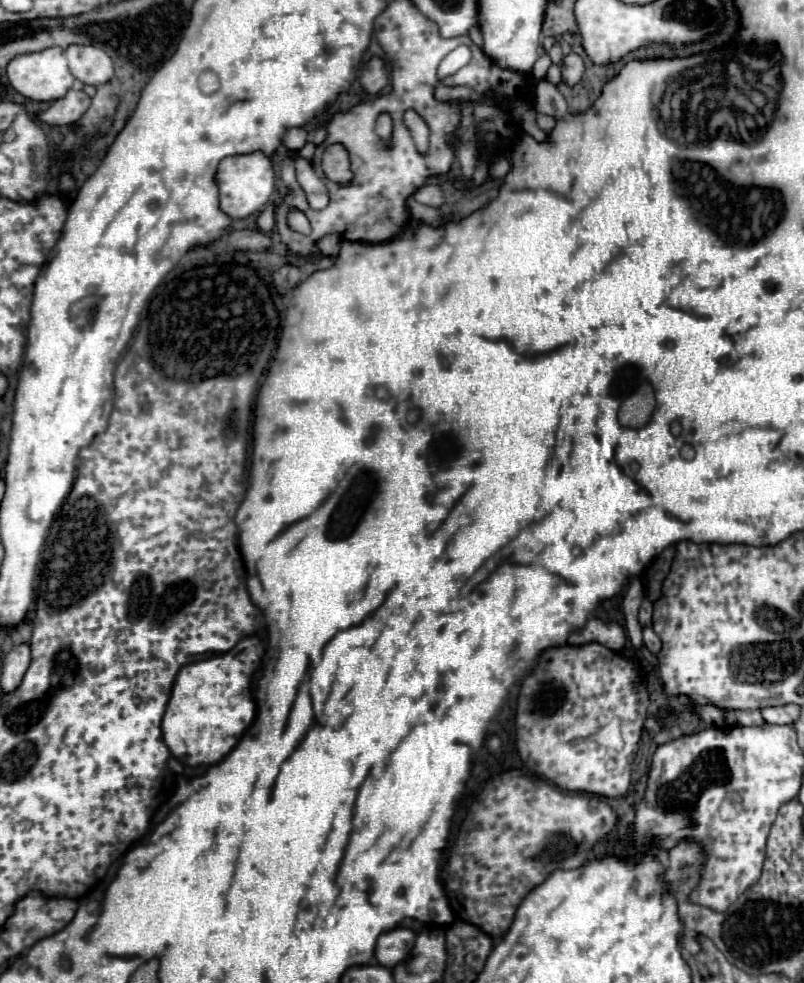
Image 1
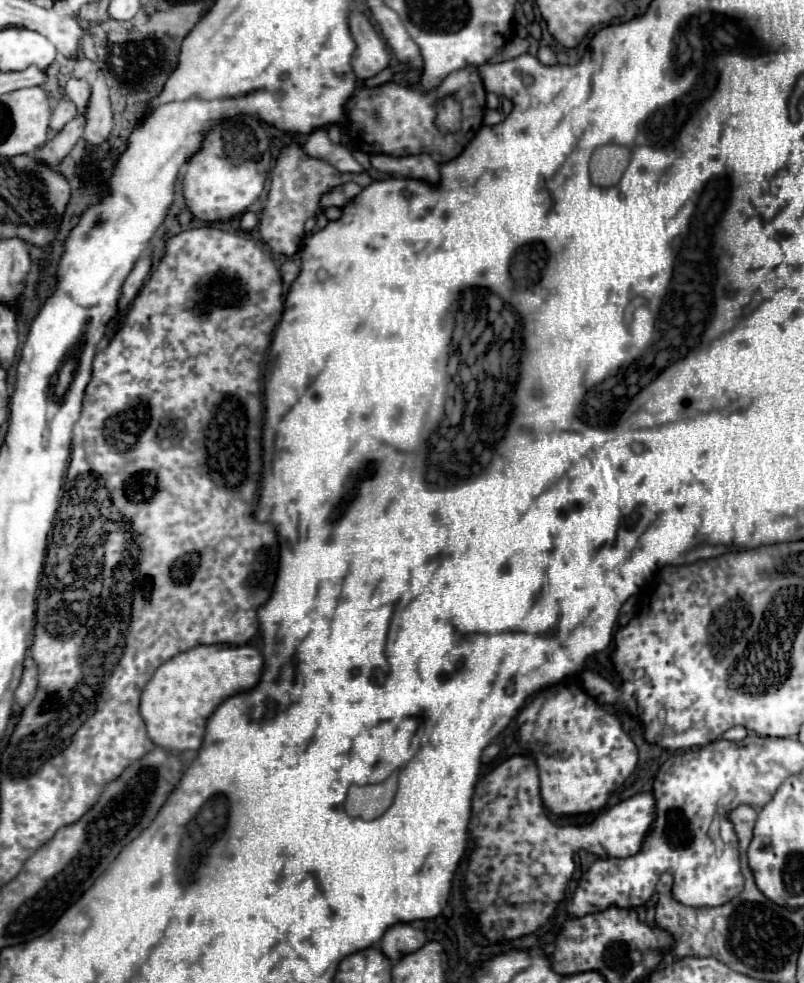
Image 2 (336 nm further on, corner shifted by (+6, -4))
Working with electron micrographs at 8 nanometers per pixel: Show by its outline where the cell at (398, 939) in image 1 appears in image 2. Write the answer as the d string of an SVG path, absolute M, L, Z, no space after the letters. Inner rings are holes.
M396 924L386 930L380 948L392 962L398 962L404 954L412 954L412 950L420 950L420 946L424 944L426 944L424 930L418 930L410 924Z

